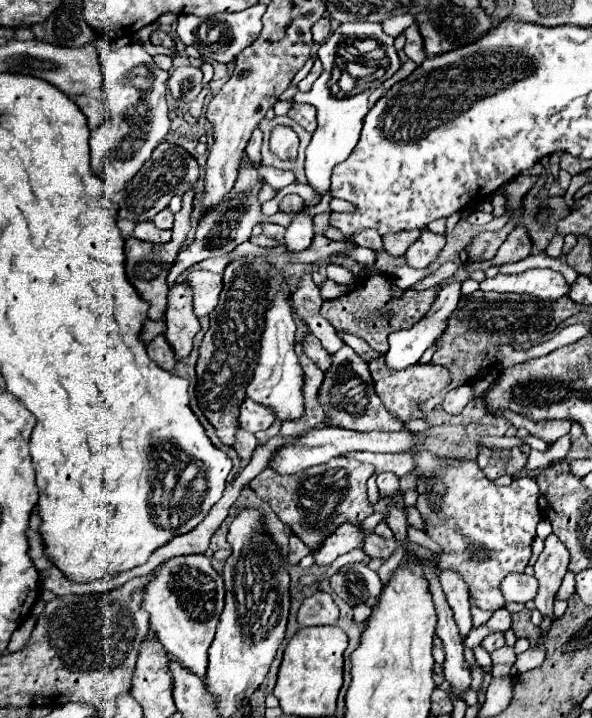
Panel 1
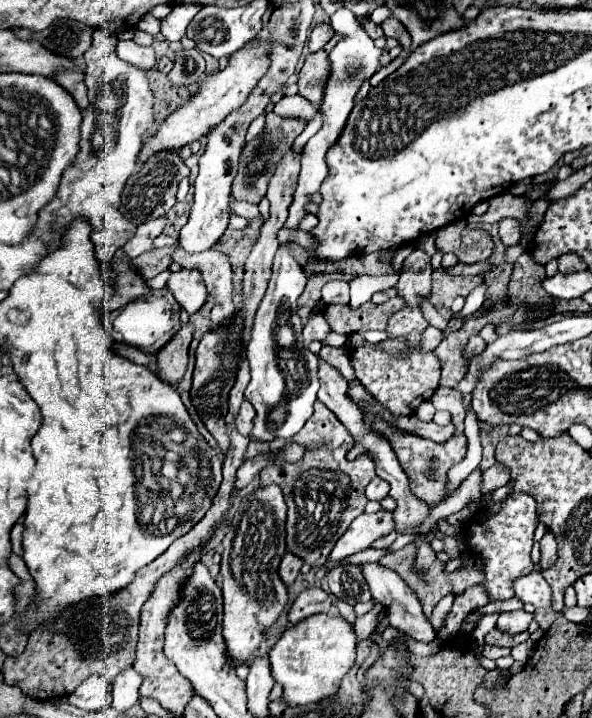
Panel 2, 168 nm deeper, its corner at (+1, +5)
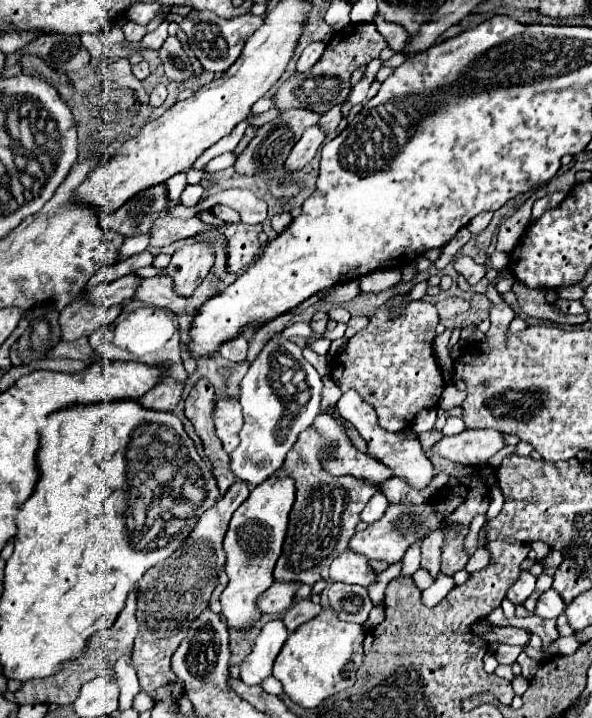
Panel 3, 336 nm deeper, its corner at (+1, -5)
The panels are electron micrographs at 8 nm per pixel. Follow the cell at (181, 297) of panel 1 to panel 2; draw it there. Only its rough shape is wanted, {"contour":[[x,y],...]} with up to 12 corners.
{"contour":[[183,322],[157,352],[159,376],[177,384],[187,370],[193,324]]}

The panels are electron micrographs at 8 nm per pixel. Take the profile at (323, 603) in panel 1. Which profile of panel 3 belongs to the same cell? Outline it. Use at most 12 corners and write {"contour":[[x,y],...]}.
{"contour":[[297,600],[283,616],[289,632],[321,612],[311,600]]}

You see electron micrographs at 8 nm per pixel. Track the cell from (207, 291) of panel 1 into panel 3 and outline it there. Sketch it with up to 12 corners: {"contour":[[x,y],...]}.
{"contour":[[167,276],[141,278],[133,300],[183,314]]}

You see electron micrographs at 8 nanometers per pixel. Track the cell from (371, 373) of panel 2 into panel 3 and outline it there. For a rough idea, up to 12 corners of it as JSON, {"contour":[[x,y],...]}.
{"contour":[[381,306],[331,362],[387,432],[435,408],[439,316]]}

